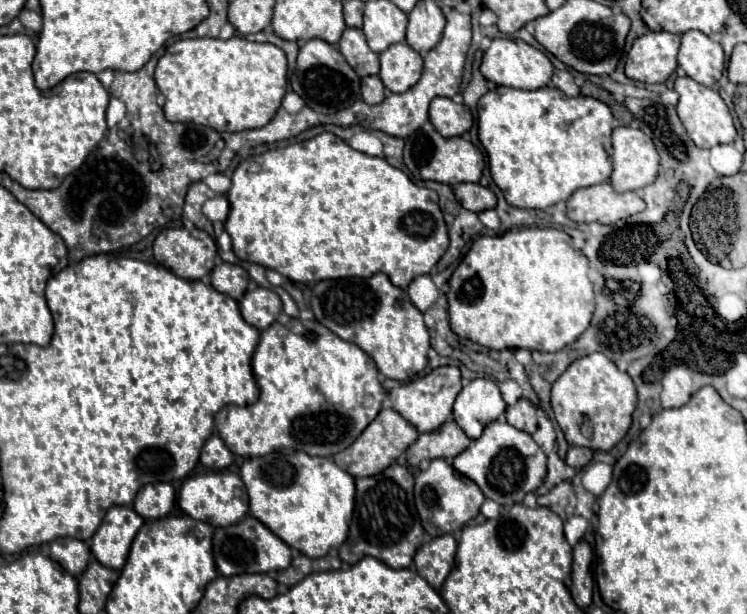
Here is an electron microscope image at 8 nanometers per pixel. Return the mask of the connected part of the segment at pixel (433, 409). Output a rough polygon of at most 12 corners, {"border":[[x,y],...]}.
{"border":[[444,366],[390,390],[392,408],[418,432],[438,430],[462,390]]}

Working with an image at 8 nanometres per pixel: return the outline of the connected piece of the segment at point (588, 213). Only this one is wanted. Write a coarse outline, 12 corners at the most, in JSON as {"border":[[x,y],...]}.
{"border":[[608,182],[576,190],[568,218],[614,224],[646,208]]}

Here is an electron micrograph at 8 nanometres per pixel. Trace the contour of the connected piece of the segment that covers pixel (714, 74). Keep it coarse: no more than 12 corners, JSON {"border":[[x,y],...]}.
{"border":[[682,34],[678,66],[698,84],[724,74],[720,42]]}

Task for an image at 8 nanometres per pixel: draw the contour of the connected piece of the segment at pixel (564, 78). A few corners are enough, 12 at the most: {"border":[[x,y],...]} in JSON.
{"border":[[568,70],[552,76],[552,86],[566,96],[580,96],[574,76]]}

